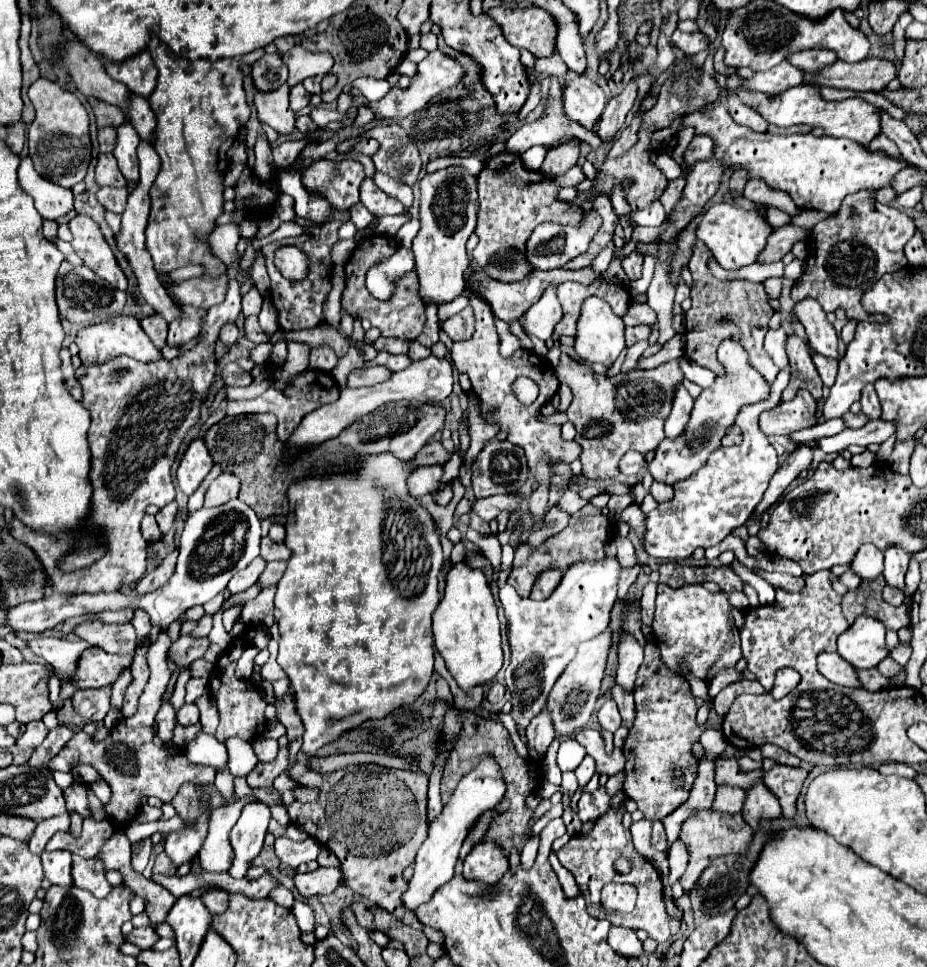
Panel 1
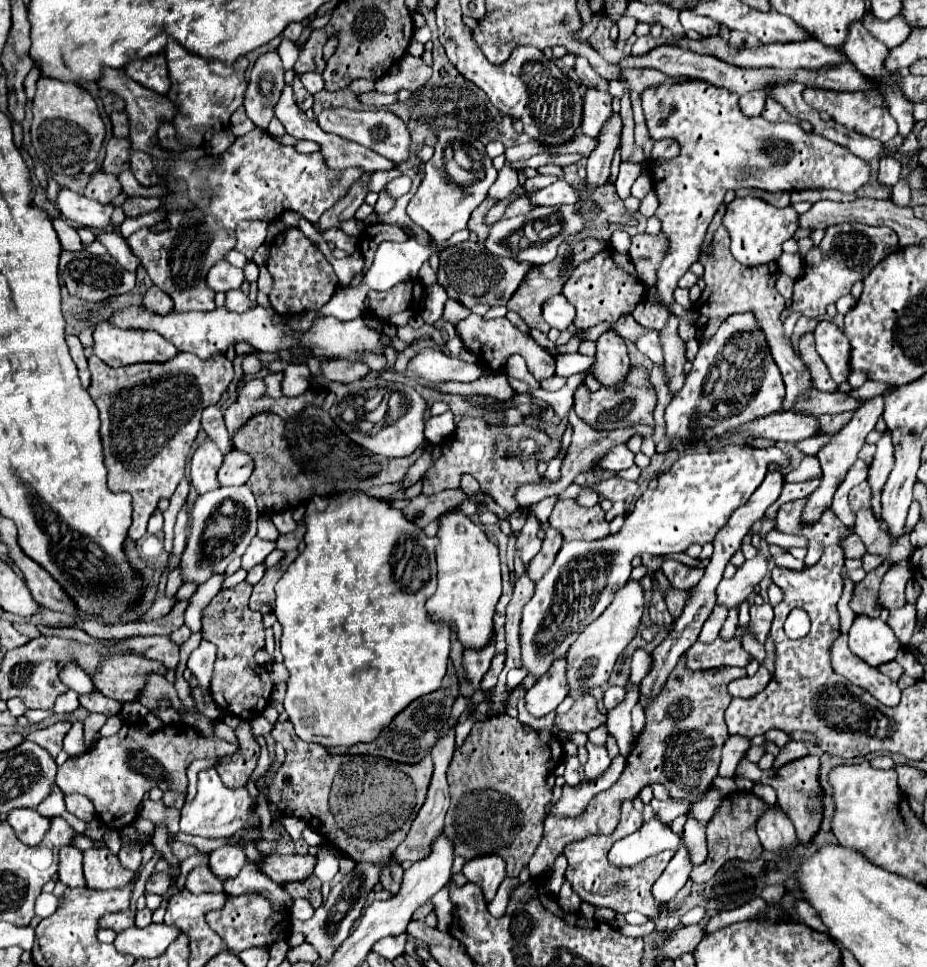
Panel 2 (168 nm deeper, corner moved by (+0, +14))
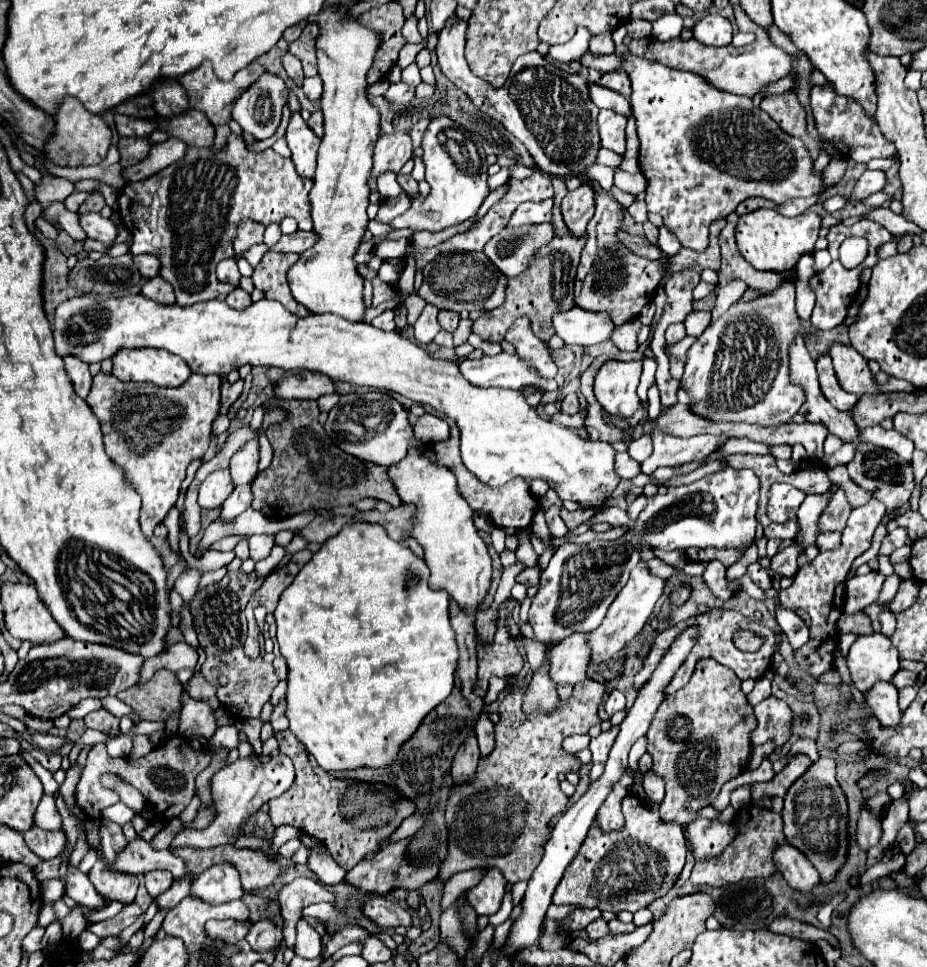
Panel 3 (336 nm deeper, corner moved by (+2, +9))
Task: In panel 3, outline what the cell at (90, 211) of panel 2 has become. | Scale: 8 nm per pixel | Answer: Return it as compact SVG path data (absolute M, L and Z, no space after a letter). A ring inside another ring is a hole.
M99 213L79 215L79 219L81 219L81 227L85 229L87 237L105 243L107 249L113 247L119 231L117 231L117 227L111 223L111 219L103 219Z

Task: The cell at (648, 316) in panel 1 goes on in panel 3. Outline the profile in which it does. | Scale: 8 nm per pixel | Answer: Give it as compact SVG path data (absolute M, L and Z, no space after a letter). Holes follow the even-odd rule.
M673 323L673 325L669 325L665 335L667 335L667 345L675 345L675 343L679 343L687 335L687 331L685 331L683 323Z

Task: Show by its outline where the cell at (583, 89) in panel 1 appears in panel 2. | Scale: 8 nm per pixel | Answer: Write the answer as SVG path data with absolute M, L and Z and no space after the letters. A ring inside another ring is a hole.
M583 86L585 94L585 114L581 118L581 132L597 138L601 126L611 114L611 94Z

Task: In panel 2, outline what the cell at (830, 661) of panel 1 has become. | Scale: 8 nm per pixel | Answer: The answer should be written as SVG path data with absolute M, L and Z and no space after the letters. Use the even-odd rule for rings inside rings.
M841 634L831 650L829 650L831 662L833 662L833 670L837 670L837 674L845 676L849 682L861 686L863 690L871 692L881 704L885 706L895 706L901 698L901 690L897 686L897 682L893 682L891 678L887 678L885 674L881 674L877 668L861 662L861 658L857 658L849 646L847 646L847 634Z

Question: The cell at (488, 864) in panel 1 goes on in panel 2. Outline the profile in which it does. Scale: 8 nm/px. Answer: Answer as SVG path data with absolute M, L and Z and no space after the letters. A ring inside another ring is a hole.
M485 856L485 858L473 858L469 860L463 870L465 878L469 882L475 882L477 886L481 886L485 900L493 900L499 884L505 878L505 860L497 858L497 856Z

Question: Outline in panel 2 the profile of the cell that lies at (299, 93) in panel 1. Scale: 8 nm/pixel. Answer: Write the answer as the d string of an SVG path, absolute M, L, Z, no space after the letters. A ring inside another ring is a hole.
M305 72L305 74L301 74L299 78L301 78L303 86L305 86L311 94L315 94L315 92L323 90L323 78L321 78L321 74L315 74L315 72Z

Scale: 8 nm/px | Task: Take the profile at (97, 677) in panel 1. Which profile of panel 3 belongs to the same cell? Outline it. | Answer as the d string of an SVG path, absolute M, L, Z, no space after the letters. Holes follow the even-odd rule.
M159 669L149 683L133 685L119 697L143 719L165 723L171 713L179 713L183 707L183 685L173 671Z

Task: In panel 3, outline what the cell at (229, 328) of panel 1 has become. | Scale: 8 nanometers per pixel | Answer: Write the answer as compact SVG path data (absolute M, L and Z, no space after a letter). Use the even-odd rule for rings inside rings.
M239 287L239 289L235 289L233 293L227 295L227 303L229 303L231 307L235 307L235 309L245 309L245 307L249 307L253 301L251 301L251 295L245 293L245 291Z

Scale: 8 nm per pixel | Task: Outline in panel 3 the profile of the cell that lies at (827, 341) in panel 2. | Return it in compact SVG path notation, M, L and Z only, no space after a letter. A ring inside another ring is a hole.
M839 343L833 345L831 359L833 359L835 375L847 393L853 393L857 397L879 393L875 375L869 371L869 365L863 359L863 355L859 355L853 347Z

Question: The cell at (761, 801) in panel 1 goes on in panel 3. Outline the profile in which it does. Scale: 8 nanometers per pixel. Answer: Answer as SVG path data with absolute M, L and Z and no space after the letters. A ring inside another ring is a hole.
M787 843L775 851L775 863L779 873L783 873L783 877L787 879L787 883L799 893L809 893L821 883L821 877L809 863L809 859L805 859L799 849Z

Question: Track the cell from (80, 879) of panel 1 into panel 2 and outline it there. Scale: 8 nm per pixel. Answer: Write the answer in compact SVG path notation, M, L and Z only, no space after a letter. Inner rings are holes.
M107 848L83 850L83 874L89 888L109 890L125 886L135 872L129 872L121 866L119 858Z

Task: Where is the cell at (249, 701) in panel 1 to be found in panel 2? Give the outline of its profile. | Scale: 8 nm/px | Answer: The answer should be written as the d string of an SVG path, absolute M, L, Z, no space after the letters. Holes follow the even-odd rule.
M241 582L233 590L219 592L203 612L203 638L217 646L211 696L221 712L235 714L241 720L257 718L265 708L265 704L259 702L267 702L273 690L269 672L253 658L253 654L263 646L265 632L261 624L261 614L249 608L249 596L251 586L247 582Z

